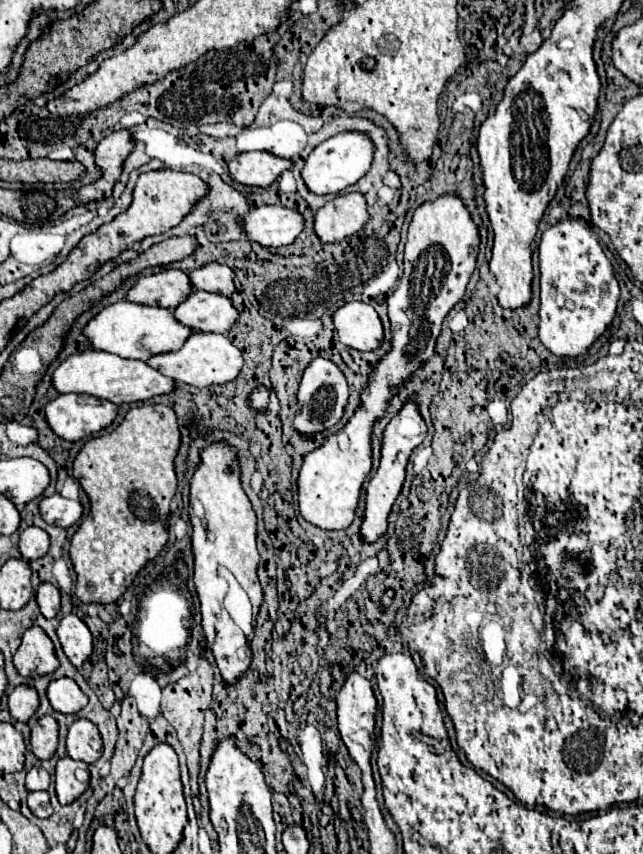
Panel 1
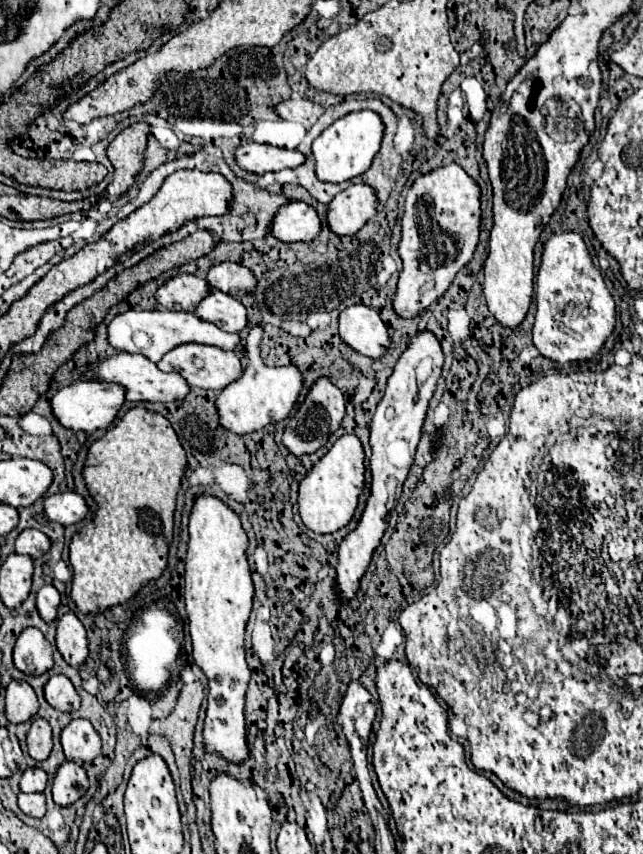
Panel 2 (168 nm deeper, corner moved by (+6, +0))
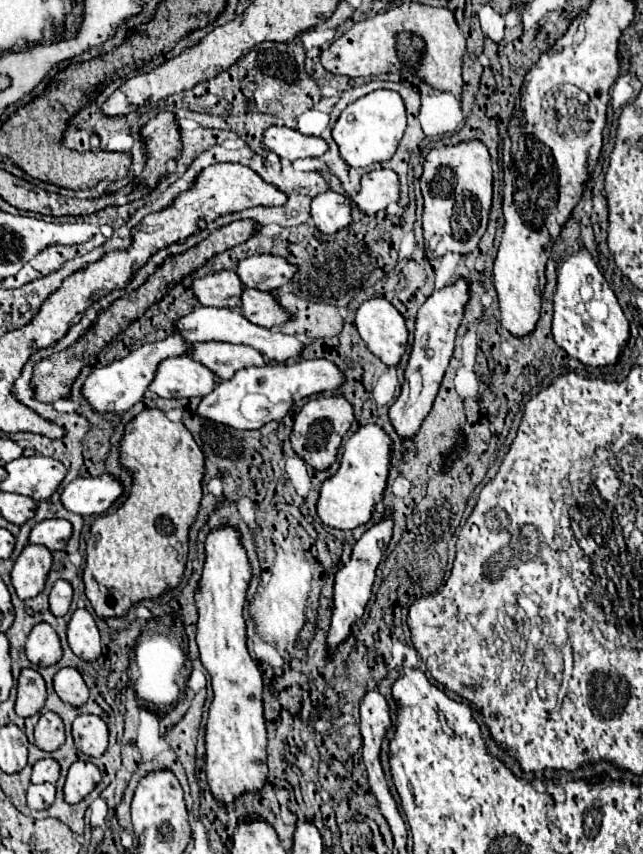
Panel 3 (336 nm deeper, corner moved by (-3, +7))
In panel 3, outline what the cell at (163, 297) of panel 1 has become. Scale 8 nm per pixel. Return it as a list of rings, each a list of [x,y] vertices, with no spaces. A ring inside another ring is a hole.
[[[217,272],[193,282],[193,292],[203,306],[239,308],[243,284],[235,272]]]

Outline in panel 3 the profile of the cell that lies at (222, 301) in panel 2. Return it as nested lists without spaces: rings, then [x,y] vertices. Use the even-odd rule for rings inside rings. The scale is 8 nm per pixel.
[[[245,288],[241,298],[243,298],[243,306],[241,306],[243,316],[253,324],[259,324],[265,328],[275,328],[293,318],[291,312],[279,304],[279,300],[277,300],[277,296],[273,296],[273,292]]]

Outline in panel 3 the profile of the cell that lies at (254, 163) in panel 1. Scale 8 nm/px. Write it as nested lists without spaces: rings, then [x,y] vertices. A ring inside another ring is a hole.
[[[271,126],[265,132],[263,144],[267,150],[275,152],[279,158],[297,160],[297,158],[317,158],[327,152],[327,142],[317,136],[305,136],[295,128]]]

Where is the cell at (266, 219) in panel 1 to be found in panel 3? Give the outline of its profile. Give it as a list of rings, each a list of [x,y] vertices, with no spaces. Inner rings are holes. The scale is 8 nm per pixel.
[[[331,190],[315,196],[311,204],[311,220],[325,234],[335,234],[337,230],[349,226],[353,222],[349,198]]]

